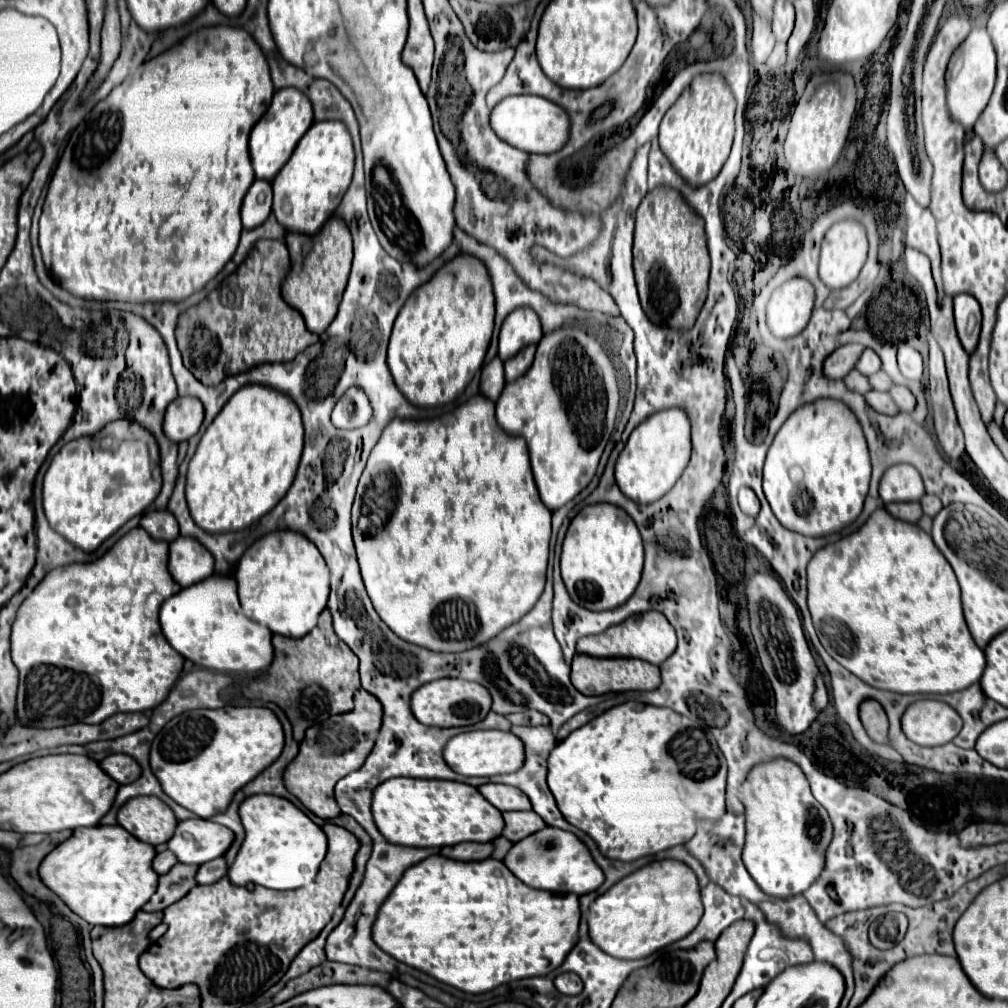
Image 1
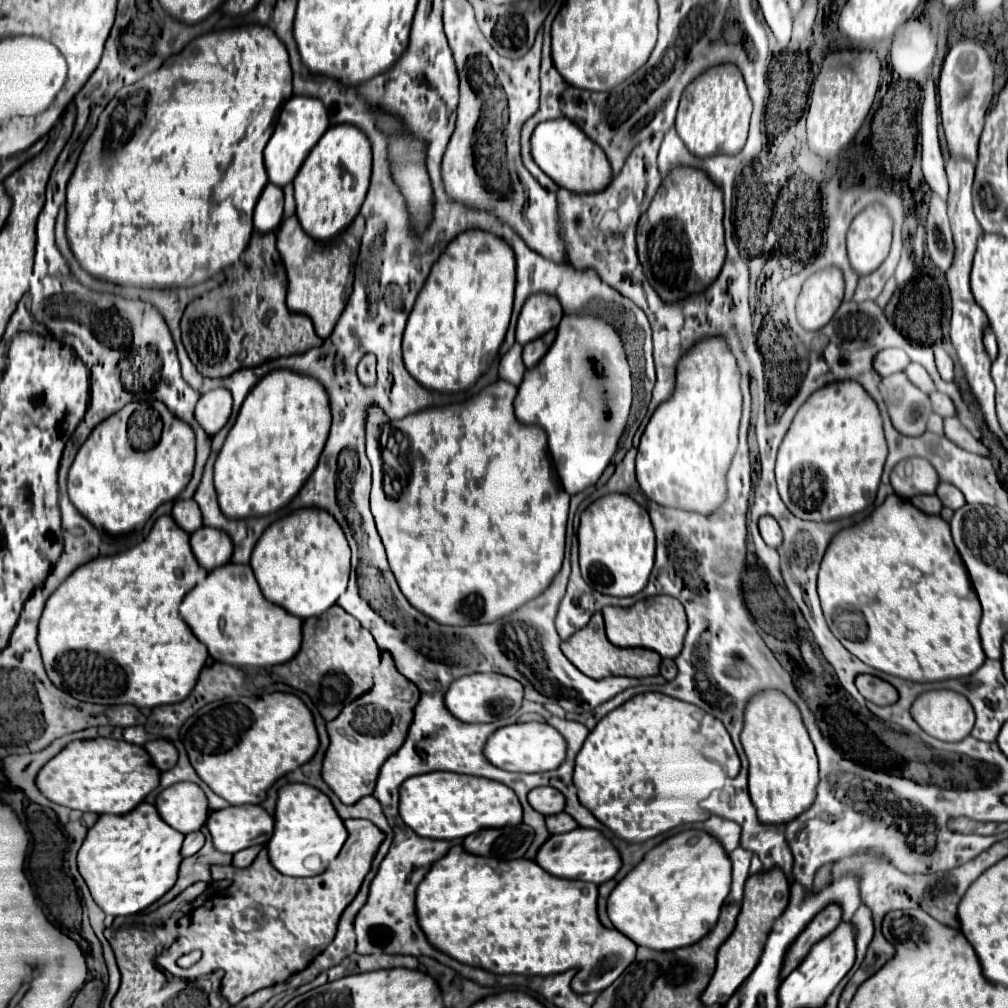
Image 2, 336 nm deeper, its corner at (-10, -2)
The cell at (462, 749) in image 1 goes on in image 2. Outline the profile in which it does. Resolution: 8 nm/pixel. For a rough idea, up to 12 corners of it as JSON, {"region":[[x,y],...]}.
{"region":[[548,723],[496,729],[484,757],[504,771],[558,769],[564,737]]}

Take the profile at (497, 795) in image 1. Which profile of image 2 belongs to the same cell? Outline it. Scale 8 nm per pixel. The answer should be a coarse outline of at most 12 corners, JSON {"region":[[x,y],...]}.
{"region":[[536,787],[528,803],[542,815],[564,811],[564,797],[554,787]]}

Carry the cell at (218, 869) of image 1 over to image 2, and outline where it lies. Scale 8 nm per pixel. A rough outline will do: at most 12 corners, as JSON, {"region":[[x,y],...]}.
{"region":[[262,845],[234,853],[234,867],[248,867]]}

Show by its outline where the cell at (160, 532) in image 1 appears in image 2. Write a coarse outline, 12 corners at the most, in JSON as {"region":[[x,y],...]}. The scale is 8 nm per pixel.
{"region":[[178,499],[172,517],[186,533],[202,527],[194,499]]}

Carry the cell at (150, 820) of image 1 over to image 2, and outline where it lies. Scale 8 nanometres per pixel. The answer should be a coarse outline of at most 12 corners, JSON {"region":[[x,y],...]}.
{"region":[[176,783],[156,797],[162,821],[182,835],[208,817],[196,783]]}

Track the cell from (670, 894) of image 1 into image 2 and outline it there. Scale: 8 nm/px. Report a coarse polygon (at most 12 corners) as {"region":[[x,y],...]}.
{"region":[[698,829],[654,849],[608,897],[612,925],[672,951],[716,925],[730,859]]}

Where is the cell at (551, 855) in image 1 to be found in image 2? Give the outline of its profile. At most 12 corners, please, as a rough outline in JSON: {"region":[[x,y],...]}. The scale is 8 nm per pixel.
{"region":[[600,831],[550,835],[536,863],[596,885],[622,865]]}

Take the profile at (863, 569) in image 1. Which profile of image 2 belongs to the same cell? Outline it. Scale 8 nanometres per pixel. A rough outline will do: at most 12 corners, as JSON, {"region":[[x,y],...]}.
{"region":[[888,495],[820,565],[834,637],[918,683],[974,673],[950,525]]}

